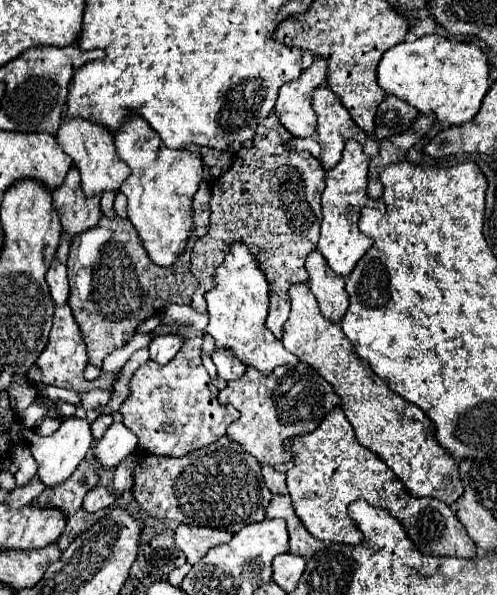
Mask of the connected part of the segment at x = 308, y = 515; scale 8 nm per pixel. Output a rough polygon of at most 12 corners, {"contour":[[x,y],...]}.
{"contour":[[339,406],[289,438],[287,490],[315,538],[359,544],[387,510],[421,554],[477,556],[455,512],[411,498]]}

